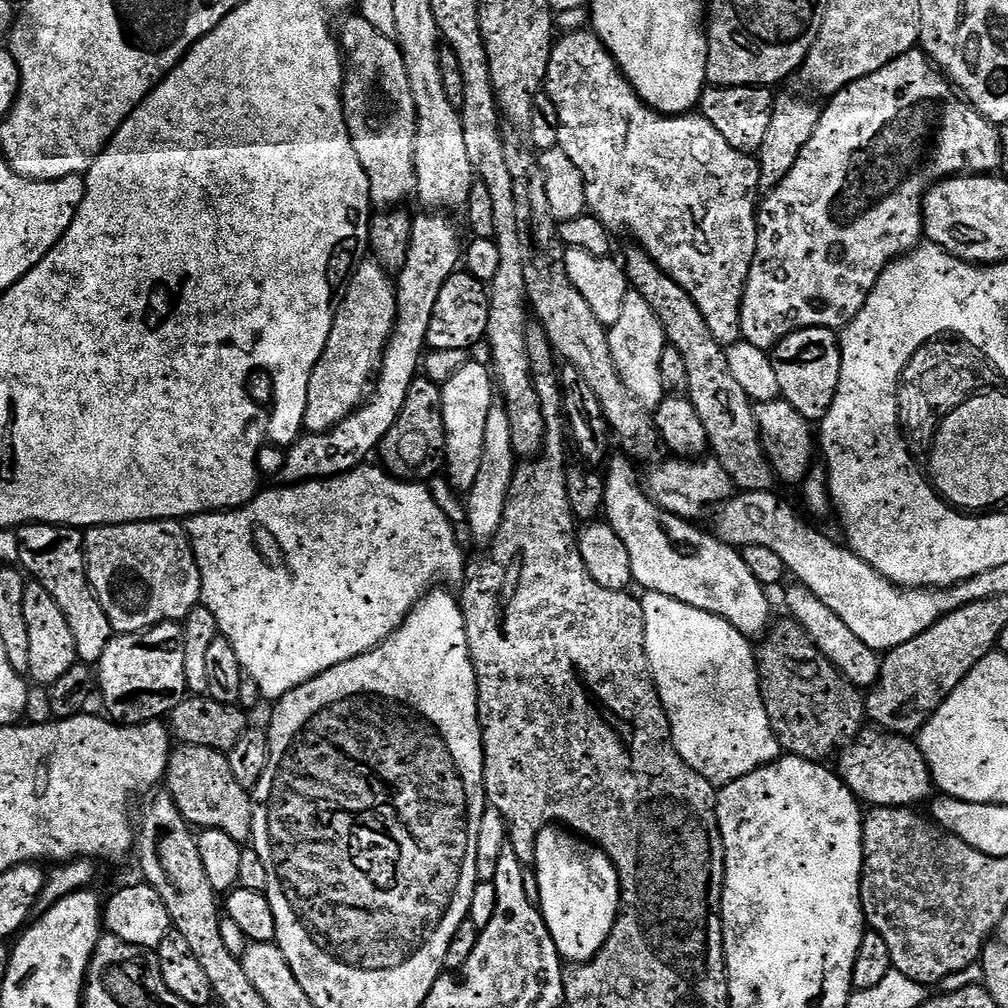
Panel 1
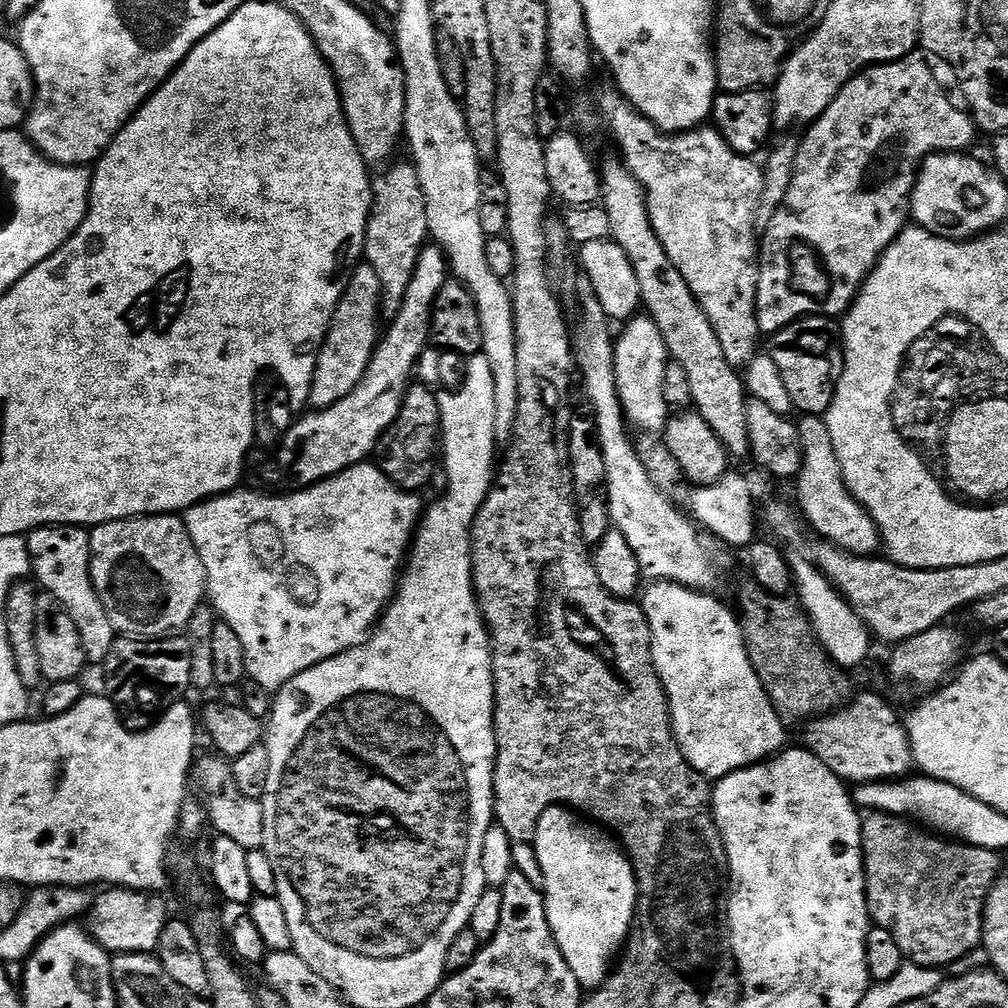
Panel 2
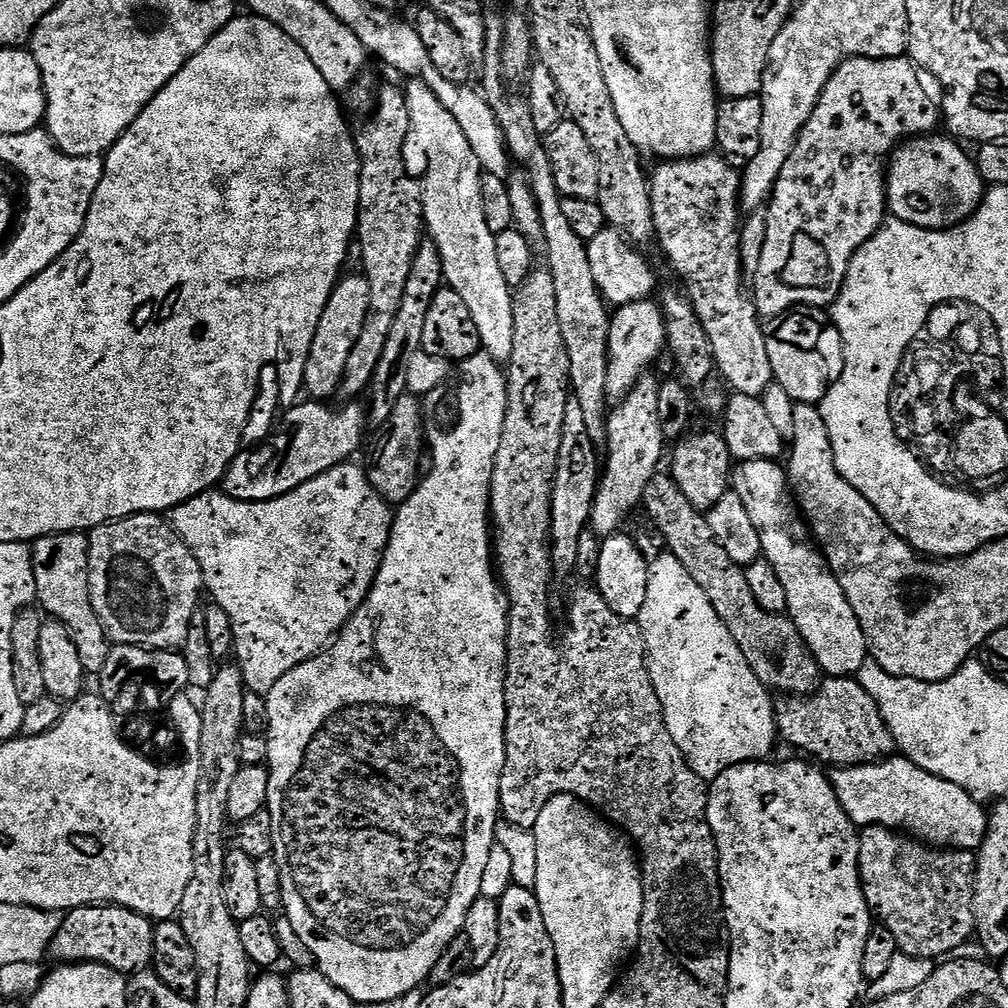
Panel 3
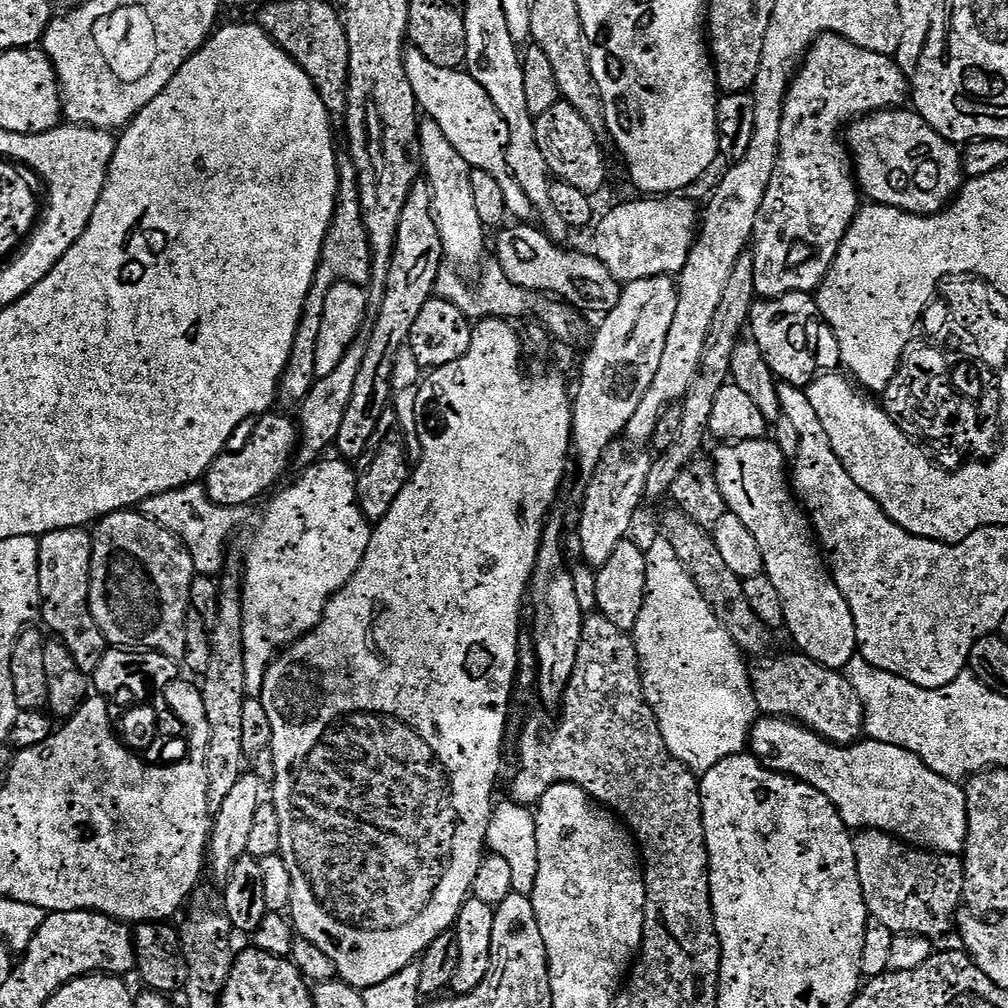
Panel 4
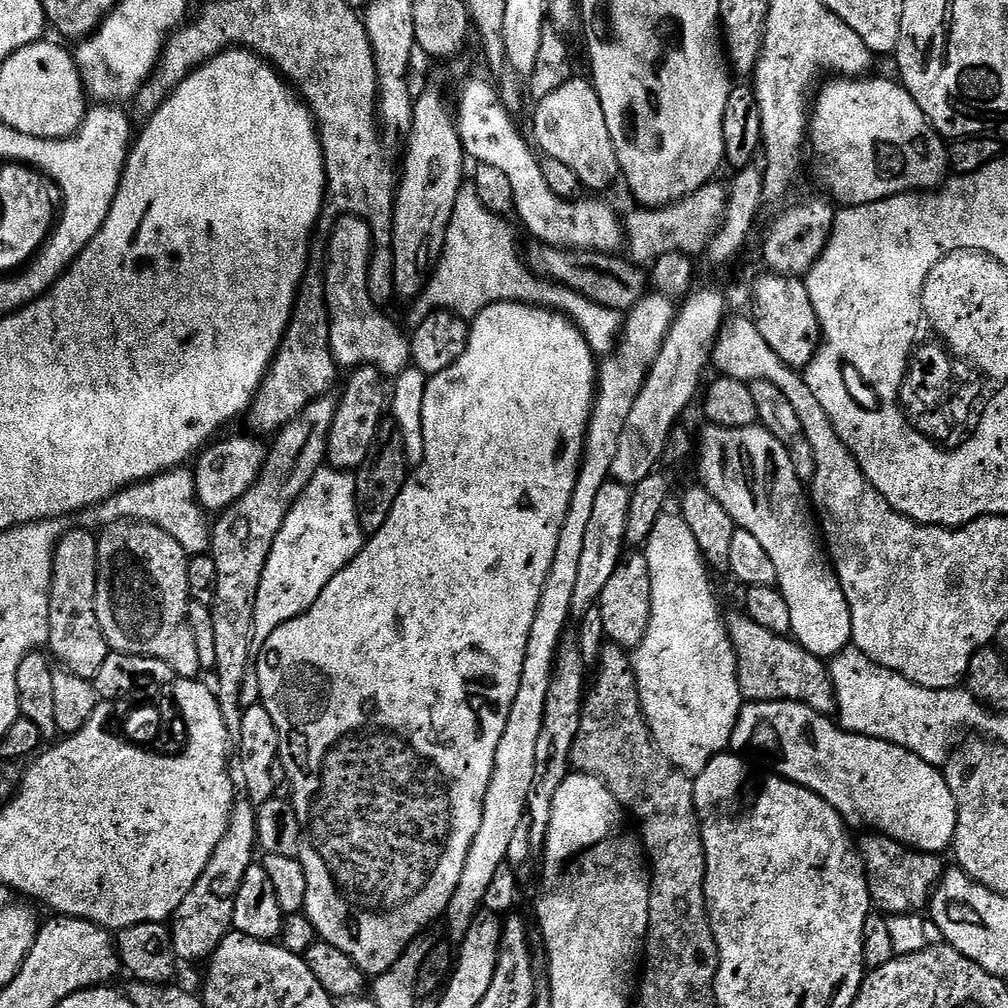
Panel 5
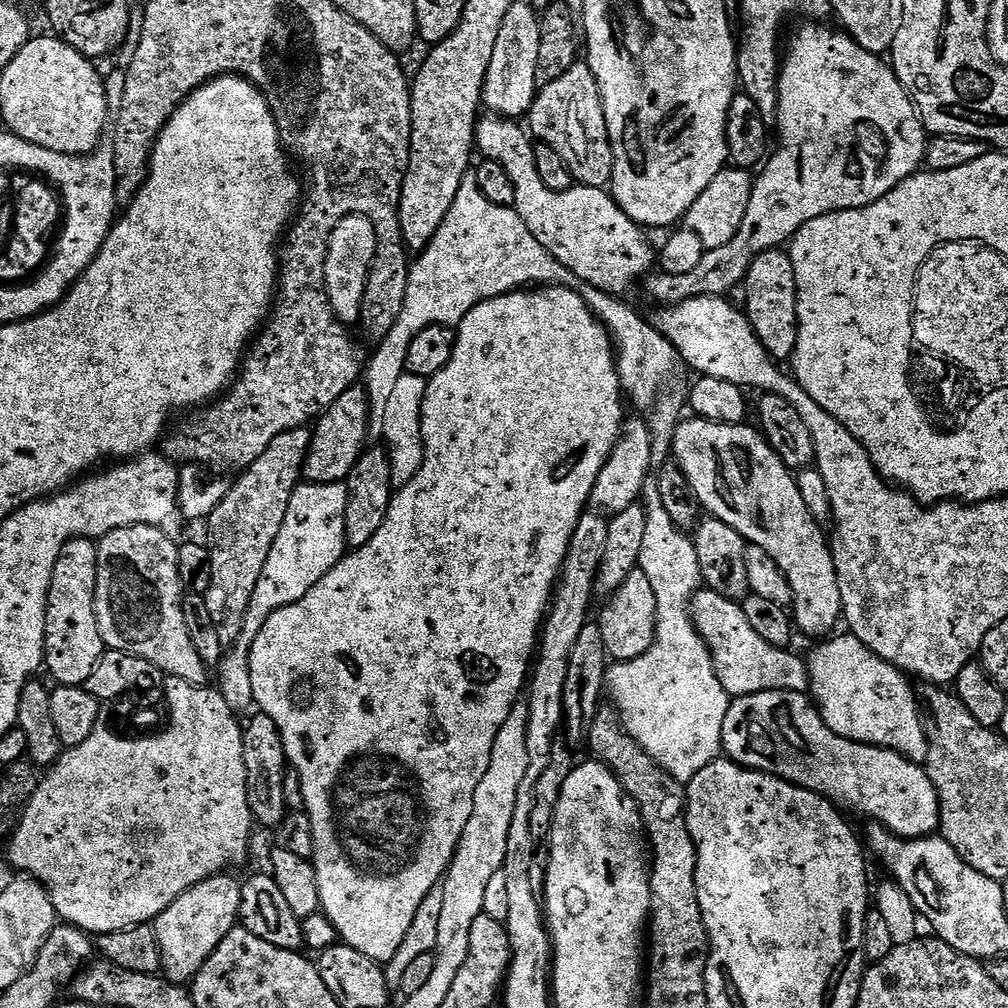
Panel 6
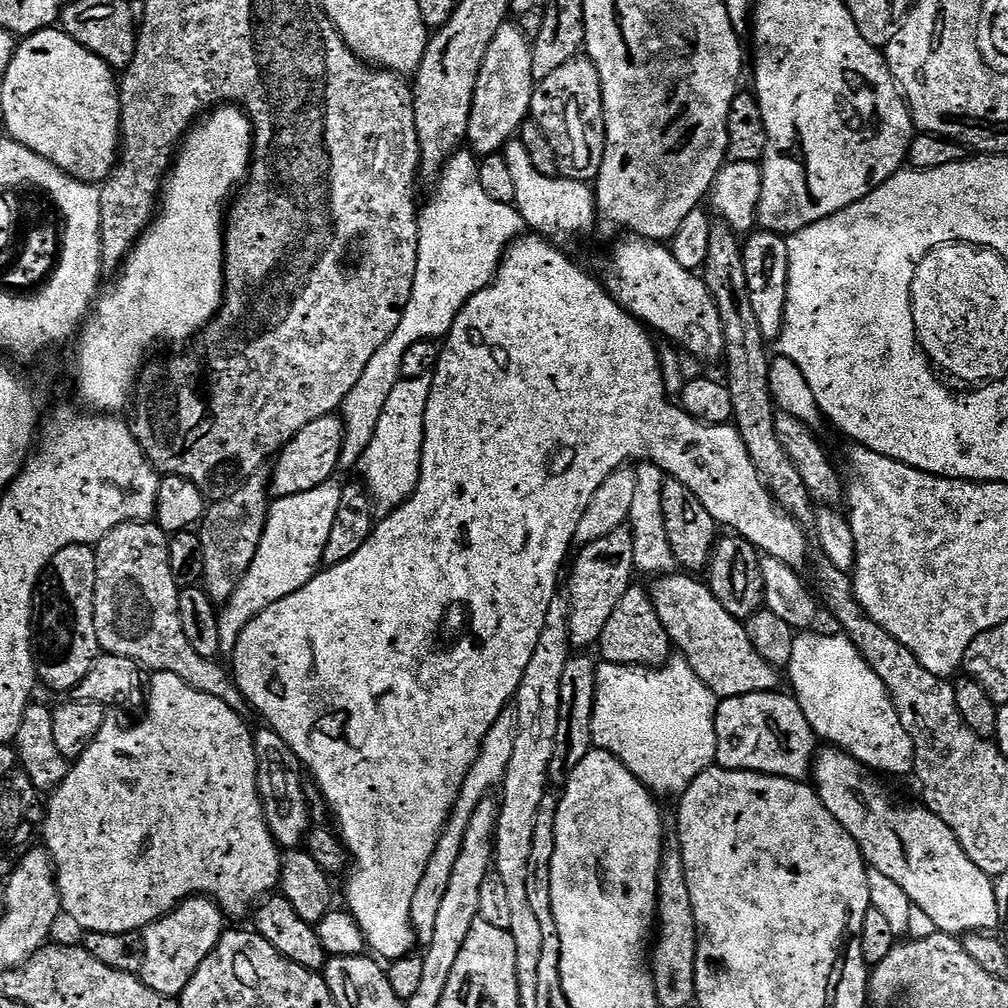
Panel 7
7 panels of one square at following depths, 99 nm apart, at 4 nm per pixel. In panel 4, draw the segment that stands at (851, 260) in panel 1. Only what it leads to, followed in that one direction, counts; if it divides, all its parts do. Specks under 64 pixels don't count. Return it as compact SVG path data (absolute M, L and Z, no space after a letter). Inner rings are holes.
M825 32L813 42L788 87L788 97L784 99L778 162L752 231L754 243L750 251L754 258L757 297L771 298L791 292L812 294L824 283L842 238L862 207L862 193L856 183L852 157L842 133L861 116L901 107L905 103L903 100L907 101L909 96L908 80L893 57L858 46L832 32Z

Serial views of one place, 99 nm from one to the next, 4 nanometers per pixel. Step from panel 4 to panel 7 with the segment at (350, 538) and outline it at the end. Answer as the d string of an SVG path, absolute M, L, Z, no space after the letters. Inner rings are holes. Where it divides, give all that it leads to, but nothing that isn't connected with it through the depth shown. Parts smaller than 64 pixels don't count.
M329 482L302 494L279 497L269 509L258 554L254 556L250 570L240 580L236 593L219 613L220 643L225 649L235 649L236 639L242 630L246 630L252 619L266 610L266 606L274 606L274 602L294 594L294 590L302 590L302 586L321 571L326 544L330 542L330 532L338 518L340 490L339 483Z

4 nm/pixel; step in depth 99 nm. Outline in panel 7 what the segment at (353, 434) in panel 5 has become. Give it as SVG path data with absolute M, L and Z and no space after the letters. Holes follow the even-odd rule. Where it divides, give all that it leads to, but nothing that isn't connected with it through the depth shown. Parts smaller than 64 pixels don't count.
M339 415L323 416L310 422L310 426L302 426L294 439L278 453L276 469L270 472L271 491L277 497L293 496L329 483L340 467L343 444L344 421Z

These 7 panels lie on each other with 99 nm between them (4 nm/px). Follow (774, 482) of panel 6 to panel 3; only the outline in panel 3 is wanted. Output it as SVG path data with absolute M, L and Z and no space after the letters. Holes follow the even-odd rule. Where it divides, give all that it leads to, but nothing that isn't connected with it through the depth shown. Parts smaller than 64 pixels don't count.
M774 460L737 463L734 491L757 528L763 559L774 566L778 582L782 582L782 590L786 594L787 615L799 630L805 646L812 651L812 657L829 677L855 677L870 656L864 631L836 575L824 559L824 553L810 539L810 529L790 495L785 469Z

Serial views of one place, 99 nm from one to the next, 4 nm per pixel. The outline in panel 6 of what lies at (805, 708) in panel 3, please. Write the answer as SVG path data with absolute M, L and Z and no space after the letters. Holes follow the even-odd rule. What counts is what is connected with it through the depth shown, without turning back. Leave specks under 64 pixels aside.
M701 590L692 599L692 621L698 630L698 634L706 642L706 646L710 650L718 680L722 682L722 686L728 691L729 697L754 695L762 691L794 691L801 693L809 691L810 681L807 663L801 657L799 660L794 654L795 651L770 646L770 642L758 638L758 633L751 628L743 607L737 601L711 590Z

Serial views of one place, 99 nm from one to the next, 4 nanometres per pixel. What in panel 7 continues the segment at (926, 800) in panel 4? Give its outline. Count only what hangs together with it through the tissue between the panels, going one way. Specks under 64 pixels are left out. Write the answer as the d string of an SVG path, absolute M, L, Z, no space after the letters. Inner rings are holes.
M773 690L771 692L755 692L754 694L729 696L721 699L717 703L716 708L716 720L715 720L715 732L716 732L716 758L717 765L726 769L742 769L744 771L764 772L768 775L782 776L789 780L803 781L808 772L811 771L814 761L818 755L818 737L815 729L812 728L812 724L805 716L805 712L802 710L799 701L795 698L795 695L786 692L786 694L780 693L780 690Z

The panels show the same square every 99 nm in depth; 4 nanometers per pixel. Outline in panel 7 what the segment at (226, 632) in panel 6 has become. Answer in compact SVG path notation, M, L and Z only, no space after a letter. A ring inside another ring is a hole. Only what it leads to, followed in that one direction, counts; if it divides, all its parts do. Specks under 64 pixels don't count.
M267 475L250 477L241 488L221 495L217 504L207 505L204 519L198 531L202 538L202 550L206 554L206 570L203 583L217 605L223 606L236 593L240 580L250 570L258 546L262 542L264 527L270 509L270 480Z

